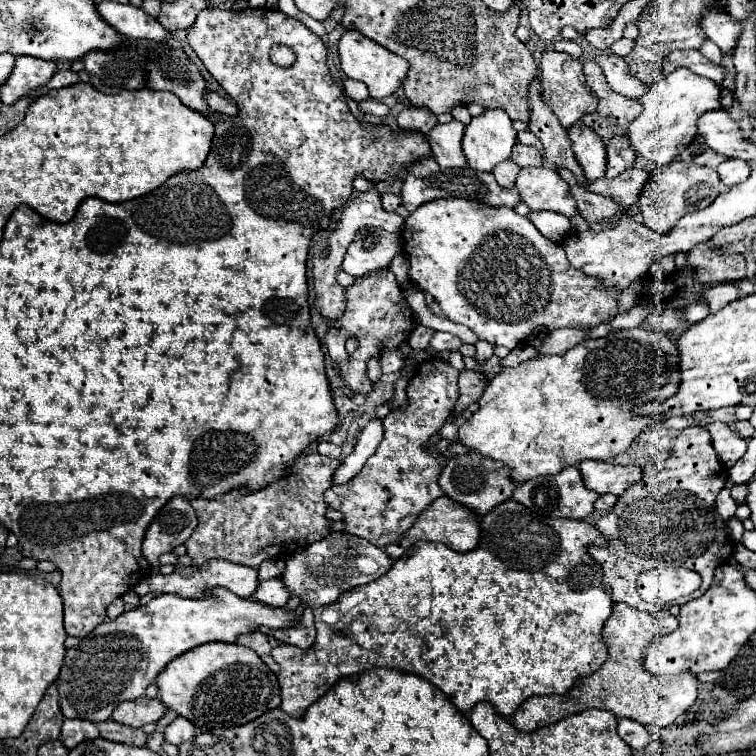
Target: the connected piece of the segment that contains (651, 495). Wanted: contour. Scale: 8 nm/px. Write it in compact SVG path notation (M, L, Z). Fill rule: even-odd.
M703 427L683 429L673 443L673 449L663 463L663 469L649 465L643 471L643 481L631 485L625 493L625 501L617 501L611 513L597 519L597 529L605 537L605 545L589 547L590 555L601 563L603 579L611 593L611 601L623 601L633 609L651 611L651 603L643 603L635 589L635 579L643 569L653 567L689 567L703 577L703 591L713 581L717 565L725 563L733 545L723 531L723 521L715 511L715 497L725 487L729 469L719 461L709 431Z

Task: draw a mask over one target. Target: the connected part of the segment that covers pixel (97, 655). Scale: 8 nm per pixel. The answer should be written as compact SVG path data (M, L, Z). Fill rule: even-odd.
M215 589L215 597L185 599L179 595L157 595L147 605L121 613L115 621L97 625L79 645L67 649L57 679L61 711L65 717L107 721L121 701L141 697L159 671L177 655L209 643L235 643L237 635L251 633L261 625L285 629L293 621L293 611L273 609L251 599L241 599L227 589Z

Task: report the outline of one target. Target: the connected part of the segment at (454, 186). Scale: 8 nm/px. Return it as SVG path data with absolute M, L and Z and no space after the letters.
M425 159L425 161L417 161L415 165L411 165L407 169L407 177L401 189L401 203L407 207L407 211L415 211L419 205L433 201L433 199L449 199L449 197L457 197L457 199L471 199L471 201L481 201L487 205L505 205L505 207L515 207L521 199L519 193L515 189L505 189L501 187L493 173L477 173L475 169L469 167L461 167L461 169L441 169L437 165L435 159Z

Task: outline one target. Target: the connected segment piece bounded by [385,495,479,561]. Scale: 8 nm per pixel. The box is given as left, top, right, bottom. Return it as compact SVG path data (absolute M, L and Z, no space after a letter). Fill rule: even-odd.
M437 497L423 513L417 515L417 521L413 523L413 527L409 531L405 531L395 543L391 543L389 547L385 547L385 553L389 553L389 557L395 561L401 557L401 553L405 553L407 547L413 545L415 541L439 541L445 543L449 549L453 551L471 551L475 549L477 541L479 541L479 519L465 507L457 505L455 501L451 501L449 497Z

